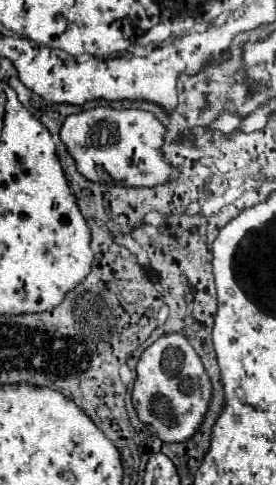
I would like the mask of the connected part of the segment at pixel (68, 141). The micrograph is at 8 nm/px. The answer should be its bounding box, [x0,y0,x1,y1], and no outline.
[61,107,171,187]

